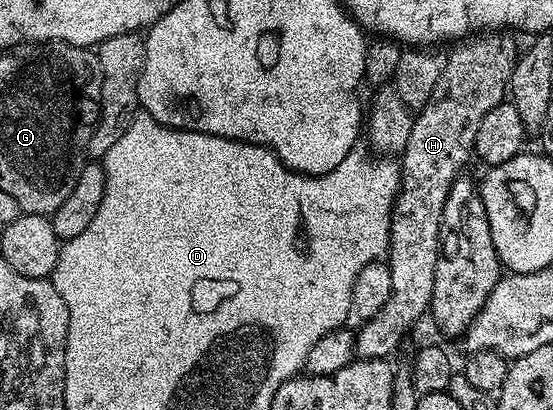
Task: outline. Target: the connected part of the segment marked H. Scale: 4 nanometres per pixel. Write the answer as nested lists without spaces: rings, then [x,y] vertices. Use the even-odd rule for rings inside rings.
[[[485,32],[485,33],[482,33],[480,35],[480,38],[482,37],[481,42],[466,41],[464,44],[461,44],[461,45],[466,44],[466,46],[461,46],[461,47],[458,48],[458,50],[453,50],[453,51],[450,52],[450,54],[447,54],[447,57],[445,58],[445,66],[444,66],[443,69],[441,69],[441,75],[439,76],[439,80],[435,84],[435,92],[433,93],[433,98],[429,101],[429,103],[427,103],[427,105],[424,106],[423,109],[421,109],[421,111],[419,111],[419,113],[416,115],[416,117],[414,117],[413,127],[411,128],[411,136],[407,140],[407,144],[405,145],[404,151],[400,155],[400,158],[399,158],[399,165],[401,167],[401,188],[397,192],[397,201],[394,202],[394,204],[393,204],[393,212],[392,212],[392,215],[389,219],[389,253],[387,255],[387,265],[389,267],[389,271],[391,272],[391,296],[389,296],[387,298],[387,304],[383,304],[383,308],[379,308],[379,312],[375,312],[375,316],[371,316],[370,318],[364,319],[364,322],[363,322],[362,326],[365,326],[365,327],[363,327],[361,331],[359,329],[356,331],[356,334],[355,334],[355,354],[356,354],[357,358],[384,358],[384,359],[388,359],[390,357],[389,353],[391,353],[392,350],[395,349],[396,346],[399,345],[400,342],[404,340],[405,333],[407,333],[408,330],[411,329],[412,326],[415,325],[416,322],[419,321],[420,318],[424,316],[424,314],[425,314],[425,317],[426,317],[426,315],[428,315],[430,313],[431,307],[433,305],[433,293],[435,292],[435,268],[437,267],[437,254],[438,254],[438,252],[441,251],[441,221],[443,220],[443,208],[447,204],[447,196],[451,192],[451,188],[455,184],[455,180],[459,177],[462,177],[462,174],[463,174],[464,170],[461,170],[461,169],[463,169],[464,166],[468,164],[469,154],[470,154],[470,158],[471,158],[471,155],[474,153],[473,145],[475,144],[475,132],[479,132],[479,124],[483,124],[483,116],[487,116],[487,112],[491,112],[491,108],[495,108],[497,105],[499,105],[499,103],[501,103],[503,101],[506,101],[507,91],[508,91],[508,88],[509,88],[509,77],[511,77],[511,75],[513,75],[513,63],[516,62],[518,57],[519,57],[519,46],[518,46],[518,50],[517,50],[516,44],[513,43],[512,40],[508,38],[508,36],[510,37],[510,35],[508,33],[505,33],[505,32]]]

